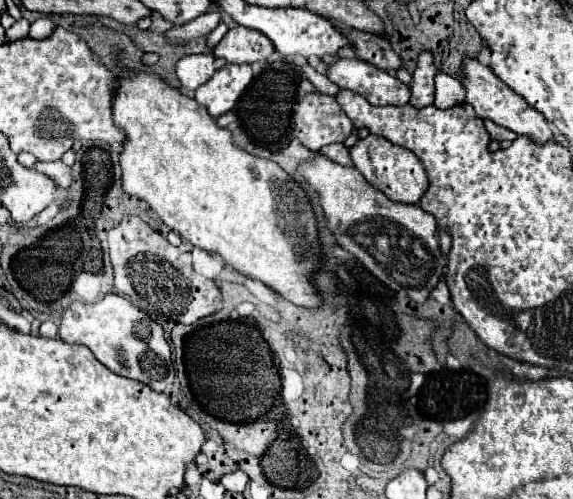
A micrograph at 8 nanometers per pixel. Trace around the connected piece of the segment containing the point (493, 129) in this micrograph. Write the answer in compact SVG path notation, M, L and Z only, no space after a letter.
M484 120L484 125L488 133L490 134L491 140L504 141L514 140L516 134L512 130L506 129L498 124L494 124L492 120Z

